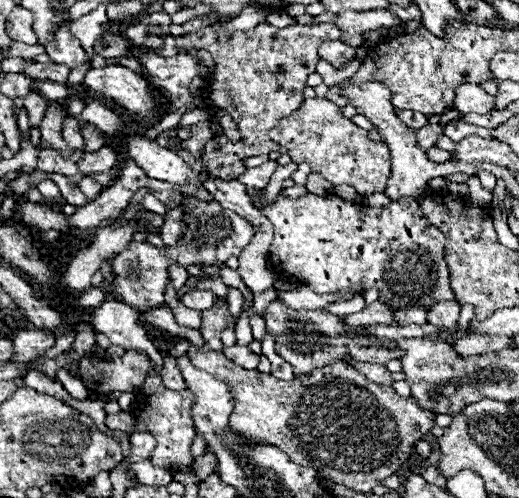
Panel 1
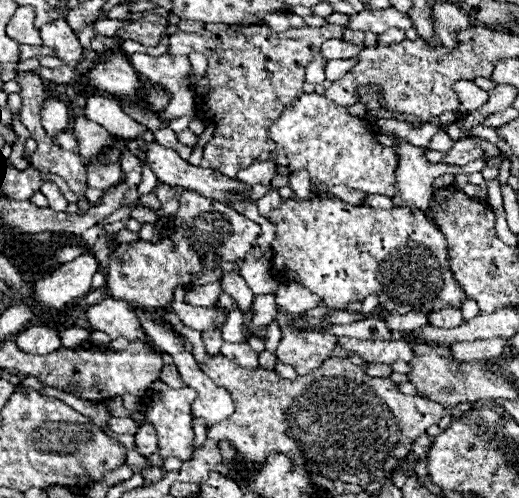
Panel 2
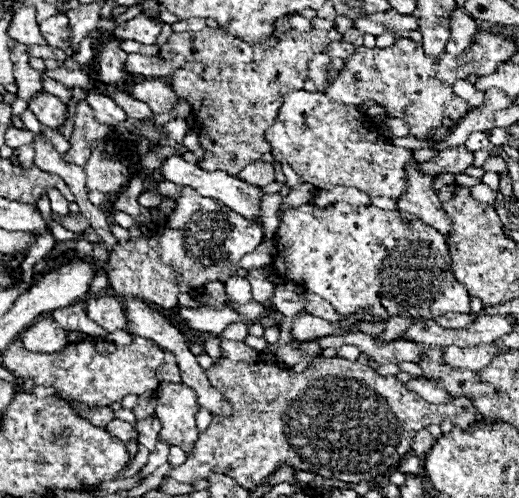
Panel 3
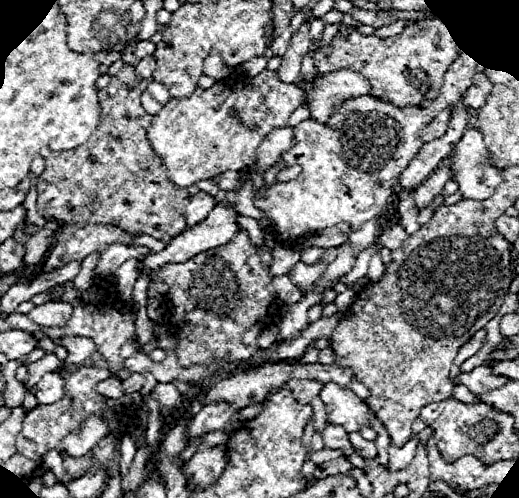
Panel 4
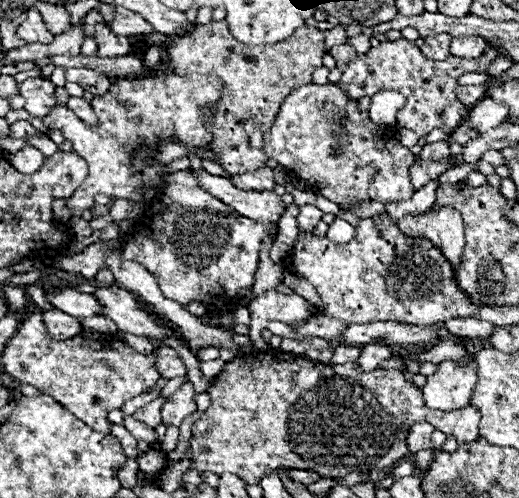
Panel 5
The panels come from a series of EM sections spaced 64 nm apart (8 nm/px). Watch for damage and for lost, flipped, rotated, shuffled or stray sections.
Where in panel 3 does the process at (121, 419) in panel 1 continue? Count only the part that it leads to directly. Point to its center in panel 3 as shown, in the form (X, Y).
(120, 429)

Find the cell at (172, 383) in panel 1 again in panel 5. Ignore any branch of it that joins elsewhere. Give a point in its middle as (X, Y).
(168, 366)

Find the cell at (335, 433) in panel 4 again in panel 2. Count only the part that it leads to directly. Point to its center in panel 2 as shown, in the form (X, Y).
(146, 440)

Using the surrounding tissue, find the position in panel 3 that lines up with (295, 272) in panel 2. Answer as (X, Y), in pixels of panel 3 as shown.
(295, 272)

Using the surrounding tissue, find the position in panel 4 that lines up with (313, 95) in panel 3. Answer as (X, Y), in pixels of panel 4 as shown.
(165, 116)

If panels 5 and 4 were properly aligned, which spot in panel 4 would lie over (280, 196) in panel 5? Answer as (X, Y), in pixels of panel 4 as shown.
(228, 202)

